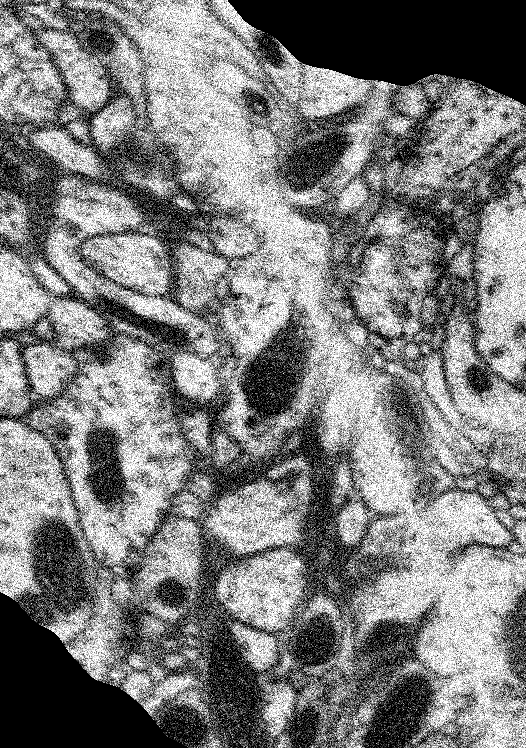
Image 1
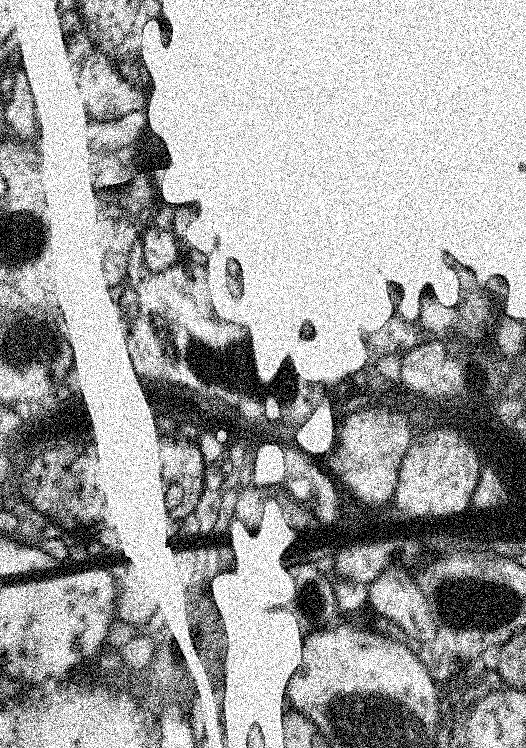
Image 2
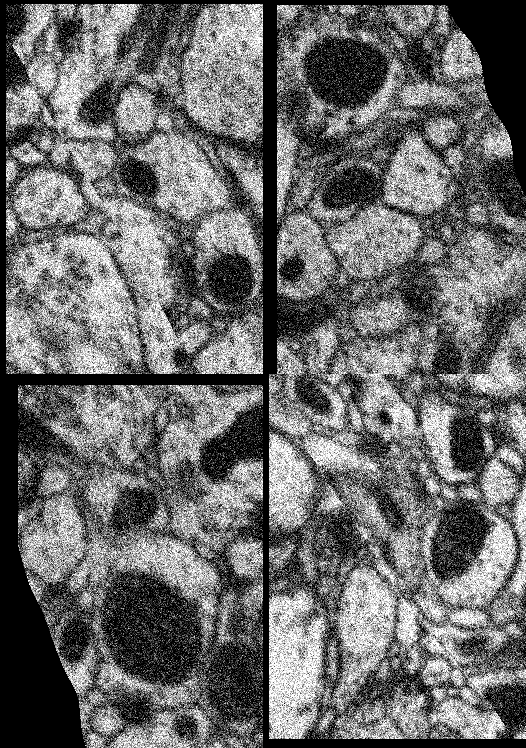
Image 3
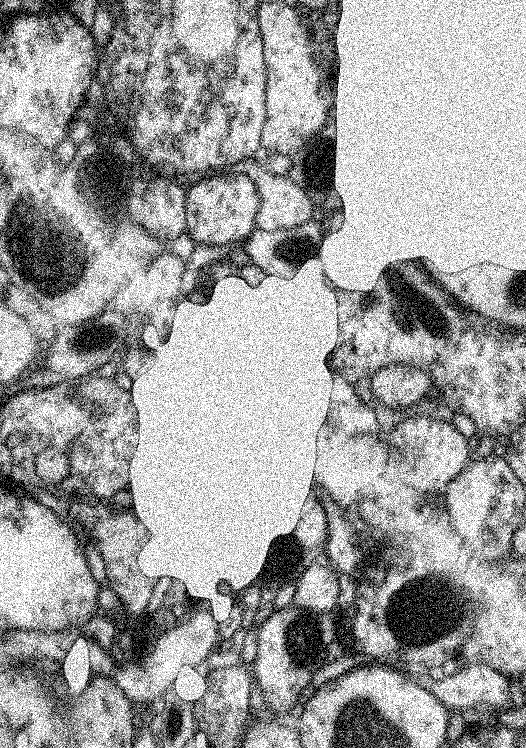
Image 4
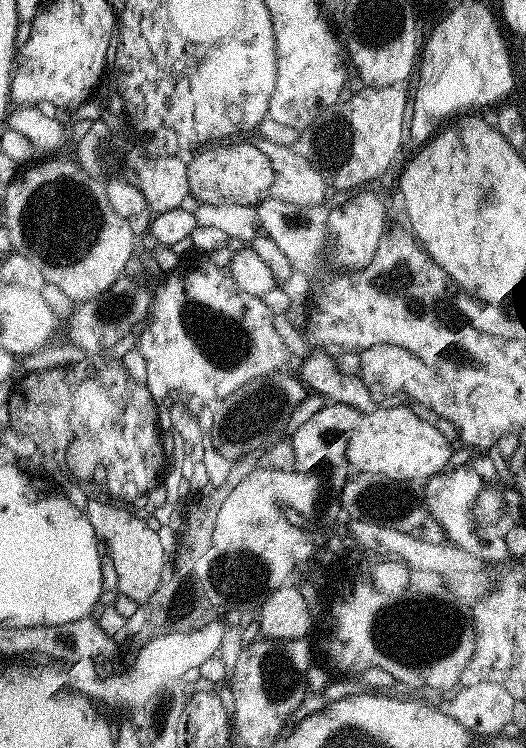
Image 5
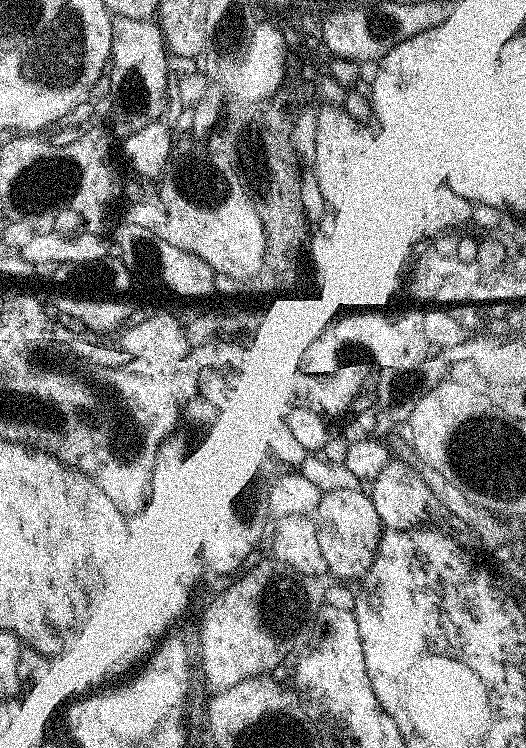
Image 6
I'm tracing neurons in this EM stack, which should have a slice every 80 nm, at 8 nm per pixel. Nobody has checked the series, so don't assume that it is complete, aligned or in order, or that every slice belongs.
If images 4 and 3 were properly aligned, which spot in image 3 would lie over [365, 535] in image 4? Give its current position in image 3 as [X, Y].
[293, 166]

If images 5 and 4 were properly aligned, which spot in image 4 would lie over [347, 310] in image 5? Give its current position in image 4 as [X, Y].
[344, 337]

